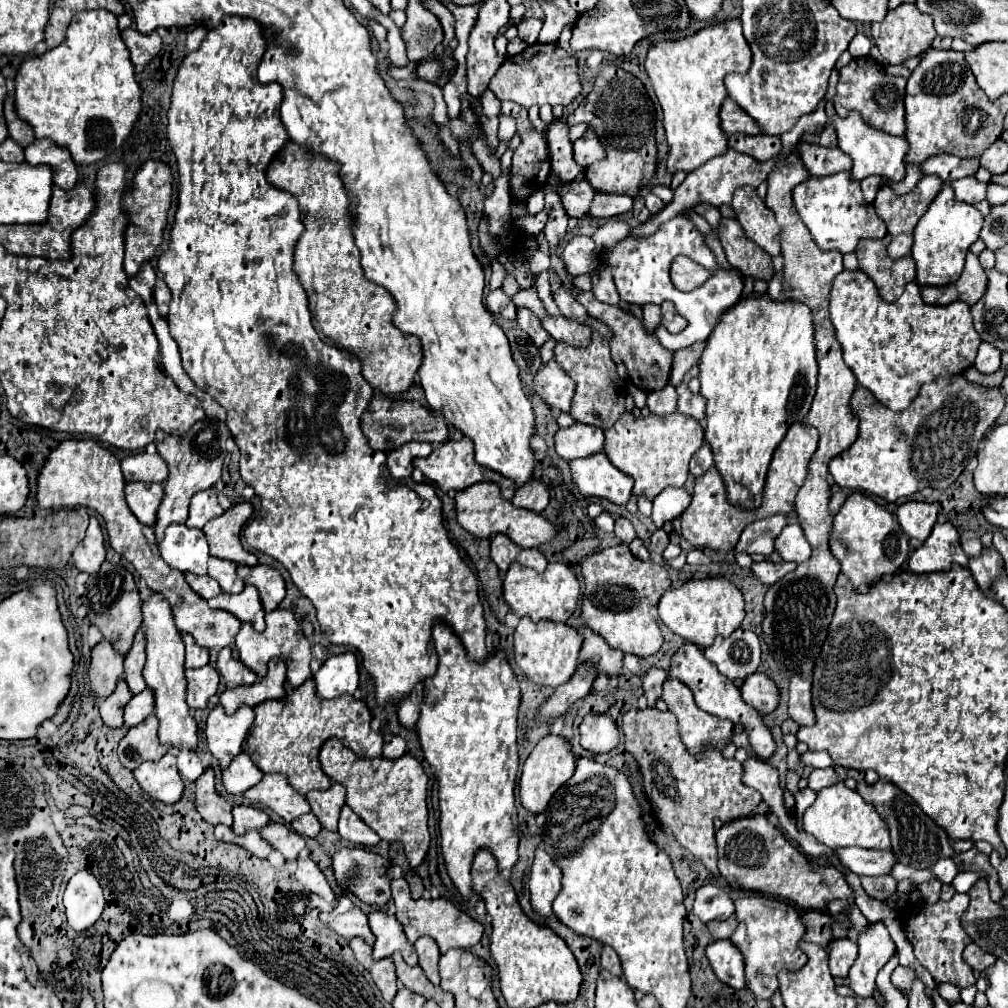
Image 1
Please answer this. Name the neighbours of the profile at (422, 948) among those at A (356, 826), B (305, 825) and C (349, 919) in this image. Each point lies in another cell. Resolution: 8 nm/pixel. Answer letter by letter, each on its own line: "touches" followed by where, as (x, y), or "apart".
A: apart
B: apart
C: apart

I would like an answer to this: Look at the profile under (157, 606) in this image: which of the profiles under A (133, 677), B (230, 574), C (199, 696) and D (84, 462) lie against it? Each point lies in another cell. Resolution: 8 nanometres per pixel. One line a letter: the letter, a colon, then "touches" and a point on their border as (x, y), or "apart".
A: touches (146, 658)
B: apart
C: touches (186, 691)
D: touches (170, 610)

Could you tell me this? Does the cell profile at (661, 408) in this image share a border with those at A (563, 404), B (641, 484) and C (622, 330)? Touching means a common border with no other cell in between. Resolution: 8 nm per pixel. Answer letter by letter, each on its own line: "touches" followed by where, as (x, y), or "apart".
A: apart
B: touches (663, 414)
C: touches (657, 389)

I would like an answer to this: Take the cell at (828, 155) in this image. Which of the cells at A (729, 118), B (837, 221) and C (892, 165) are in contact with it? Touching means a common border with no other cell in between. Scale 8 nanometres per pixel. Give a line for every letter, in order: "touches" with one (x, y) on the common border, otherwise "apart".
A: apart
B: touches (831, 174)
C: touches (847, 155)

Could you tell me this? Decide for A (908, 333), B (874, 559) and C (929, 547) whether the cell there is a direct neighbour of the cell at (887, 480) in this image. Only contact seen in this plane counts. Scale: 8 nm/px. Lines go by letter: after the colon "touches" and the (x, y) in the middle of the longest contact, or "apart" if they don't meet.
A: touches (913, 398)
B: touches (860, 491)
C: apart

